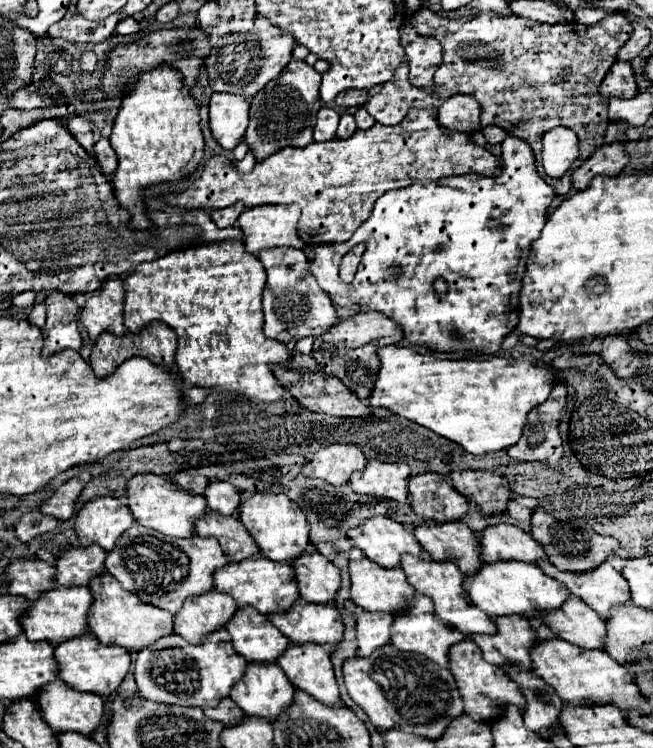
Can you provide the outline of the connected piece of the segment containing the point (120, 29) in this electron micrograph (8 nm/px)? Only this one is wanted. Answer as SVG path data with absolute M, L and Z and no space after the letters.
M132 16L128 18L122 18L116 26L116 34L122 34L122 36L128 36L128 34L136 34L140 30L140 22L134 20Z

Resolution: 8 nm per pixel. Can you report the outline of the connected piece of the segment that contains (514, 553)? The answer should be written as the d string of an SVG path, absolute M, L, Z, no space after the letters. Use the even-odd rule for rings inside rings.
M512 524L488 526L480 534L480 546L482 546L480 556L488 564L506 560L536 564L546 556L542 544L538 544L530 534Z

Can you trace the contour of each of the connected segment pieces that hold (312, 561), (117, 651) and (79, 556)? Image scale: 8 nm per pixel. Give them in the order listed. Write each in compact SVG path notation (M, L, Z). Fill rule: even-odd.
M304 552L294 562L294 574L306 602L330 604L340 590L340 570L318 552Z
M86 634L84 638L72 638L68 642L62 642L56 646L54 652L58 664L60 664L60 678L74 690L80 692L92 692L102 698L108 698L118 690L122 680L126 678L130 666L132 666L132 656L128 650L120 646L106 646L92 634Z
M100 546L70 548L56 562L56 582L60 586L88 586L92 578L104 572L106 550Z

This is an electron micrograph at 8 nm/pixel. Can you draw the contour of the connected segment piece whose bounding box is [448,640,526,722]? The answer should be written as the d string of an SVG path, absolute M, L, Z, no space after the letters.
M462 640L456 646L452 646L448 656L450 656L450 672L454 674L456 686L464 700L464 712L470 718L490 722L502 714L504 706L516 706L516 708L524 710L526 700L524 700L518 684L514 680L510 680L508 674L500 666L488 664L482 658L482 652L476 644L472 644L470 640Z

